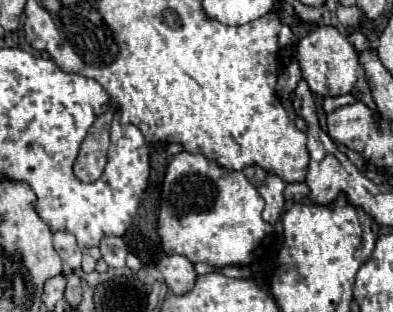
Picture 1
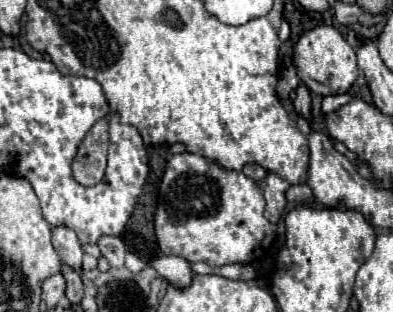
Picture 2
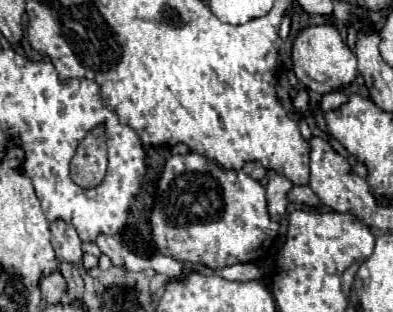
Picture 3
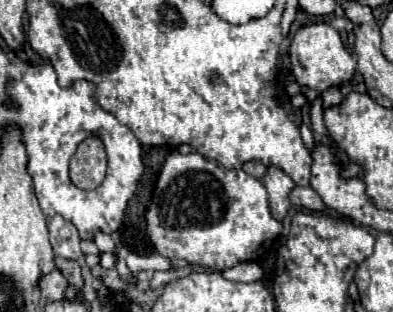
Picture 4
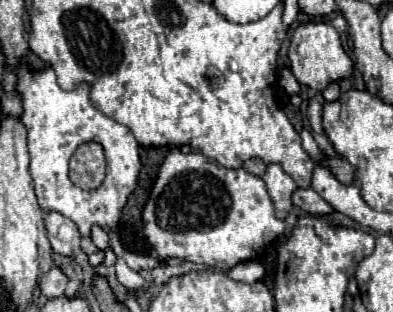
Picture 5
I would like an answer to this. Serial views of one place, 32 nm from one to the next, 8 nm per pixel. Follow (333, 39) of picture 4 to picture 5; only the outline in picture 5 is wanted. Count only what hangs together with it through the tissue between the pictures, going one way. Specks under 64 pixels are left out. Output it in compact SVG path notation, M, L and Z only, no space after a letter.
M326 22L300 24L292 34L290 48L288 48L288 58L290 58L290 68L296 76L296 80L300 84L316 90L316 92L322 92L328 82L346 78L352 72L352 60L344 52L338 32Z

